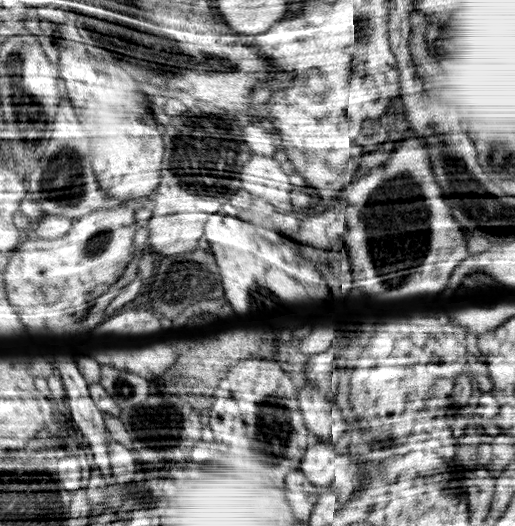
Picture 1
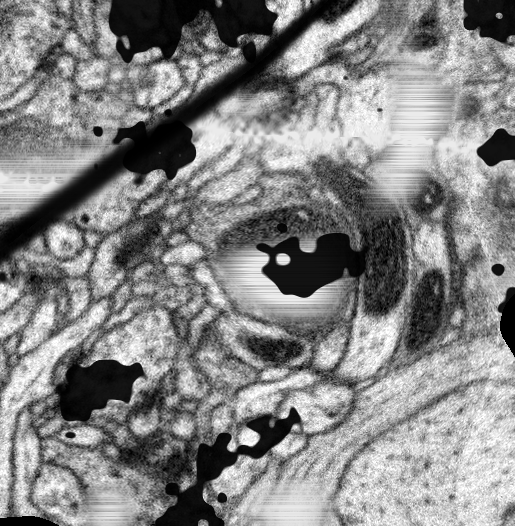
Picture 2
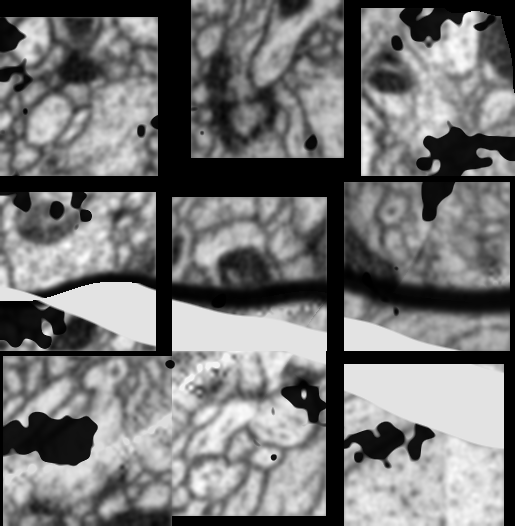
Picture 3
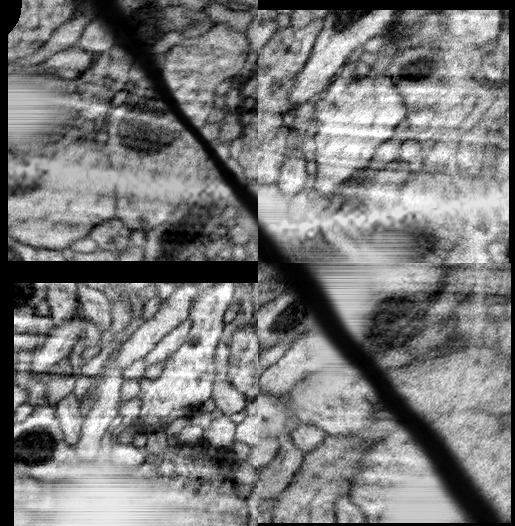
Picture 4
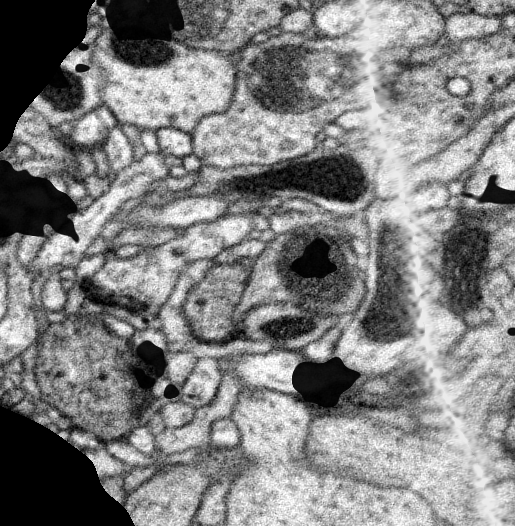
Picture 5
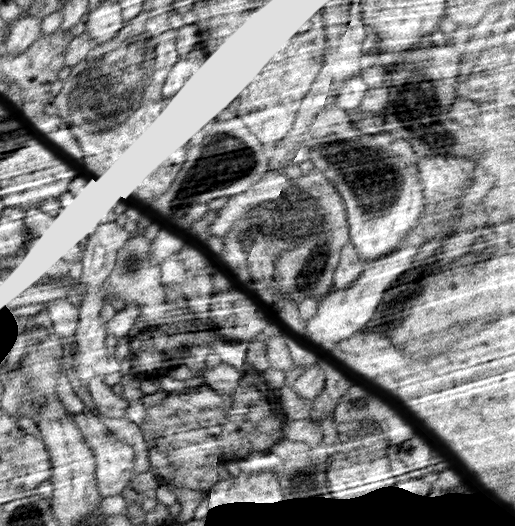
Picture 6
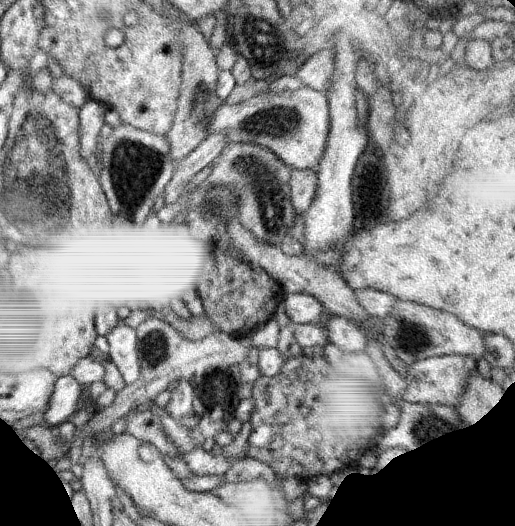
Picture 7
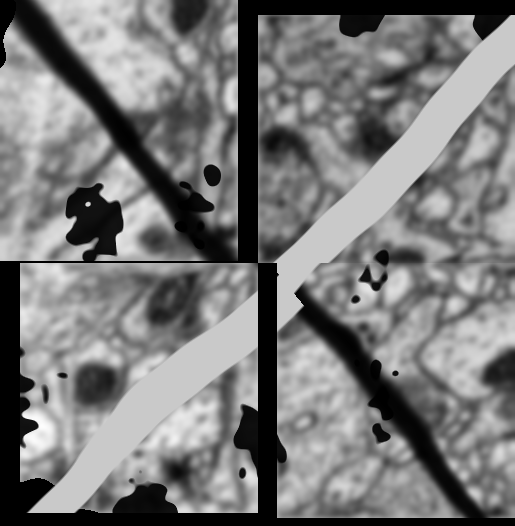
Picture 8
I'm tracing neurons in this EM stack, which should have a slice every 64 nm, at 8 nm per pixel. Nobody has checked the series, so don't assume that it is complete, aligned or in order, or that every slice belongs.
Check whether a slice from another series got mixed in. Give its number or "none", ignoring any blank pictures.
1

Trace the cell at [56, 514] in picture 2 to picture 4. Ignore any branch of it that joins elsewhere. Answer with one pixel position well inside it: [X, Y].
[37, 445]

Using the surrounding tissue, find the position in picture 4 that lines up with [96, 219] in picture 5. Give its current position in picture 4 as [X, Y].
[115, 367]

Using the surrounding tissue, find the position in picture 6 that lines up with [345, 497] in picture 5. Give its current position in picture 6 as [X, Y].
[458, 368]

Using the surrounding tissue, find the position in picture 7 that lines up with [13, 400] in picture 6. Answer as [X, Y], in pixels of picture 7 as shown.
[143, 517]

